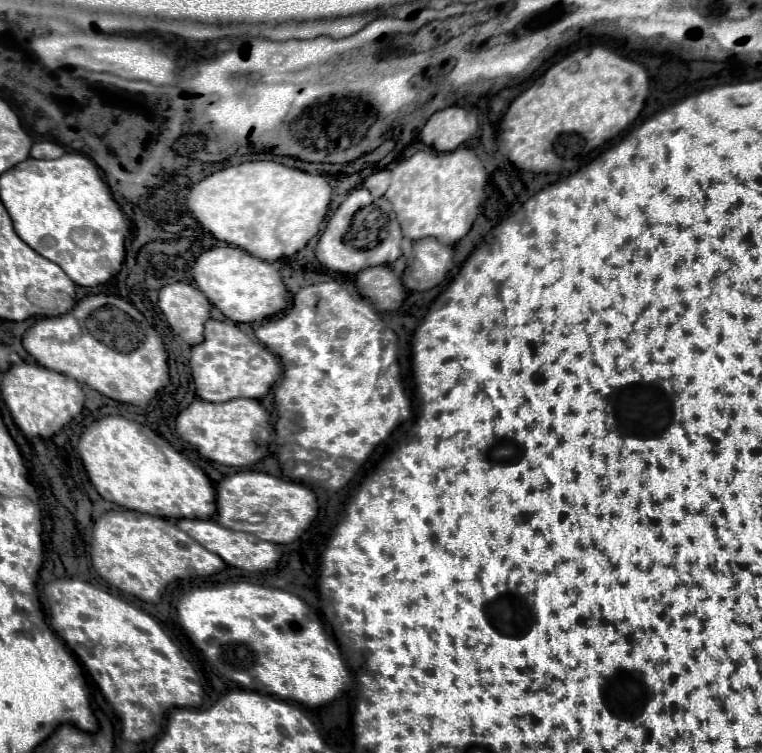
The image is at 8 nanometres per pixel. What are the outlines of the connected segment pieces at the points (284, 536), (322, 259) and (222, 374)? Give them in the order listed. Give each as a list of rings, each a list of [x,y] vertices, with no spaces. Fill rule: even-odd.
[[[241,471],[231,477],[225,477],[217,485],[217,513],[219,523],[223,527],[233,531],[249,531],[263,541],[281,545],[293,543],[305,533],[305,529],[317,517],[317,499],[307,487],[299,483],[287,483],[267,473]]]
[[[365,187],[353,189],[329,219],[319,243],[317,259],[329,271],[359,273],[373,265],[391,265],[401,257],[401,229],[387,199],[373,197]]]
[[[209,319],[205,323],[203,343],[191,347],[191,373],[197,387],[197,395],[203,401],[229,401],[235,397],[261,399],[271,385],[281,377],[281,359],[267,351],[259,341],[245,335],[237,325]]]

